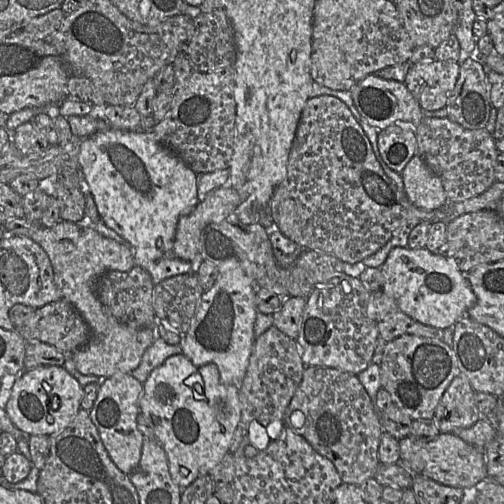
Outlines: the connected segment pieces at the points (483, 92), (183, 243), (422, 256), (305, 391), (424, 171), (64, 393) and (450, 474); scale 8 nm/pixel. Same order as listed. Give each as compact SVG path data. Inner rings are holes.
M474 59L461 64L460 75L448 100L448 118L465 129L484 129L493 108L489 97L487 68Z
M230 186L219 187L200 200L193 211L180 217L173 244L173 254L200 265L200 235L211 223L220 222L245 202Z
M394 247L381 267L383 275L382 290L391 297L397 306L412 319L435 328L445 329L454 326L475 303L476 297L463 273L446 255L433 254L426 248L411 249Z
M306 367L283 420L334 464L342 482L359 486L374 478L380 463L378 450L384 430L377 407L357 375L330 367Z
M415 154L401 173L404 192L415 206L432 211L444 208L448 198L441 179Z
M38 366L17 376L5 411L18 429L30 435L50 436L74 420L83 396L83 387L63 366Z
M440 433L432 440L420 440L407 436L399 440L400 461L413 474L419 474L440 484L468 489L487 479L485 454L454 433Z

